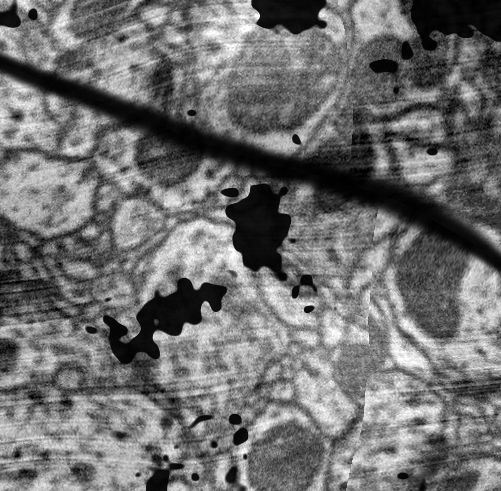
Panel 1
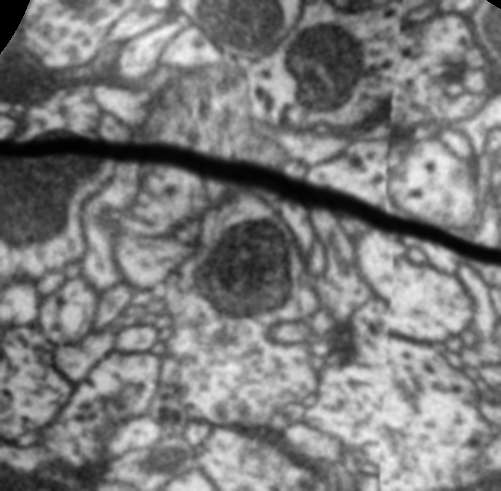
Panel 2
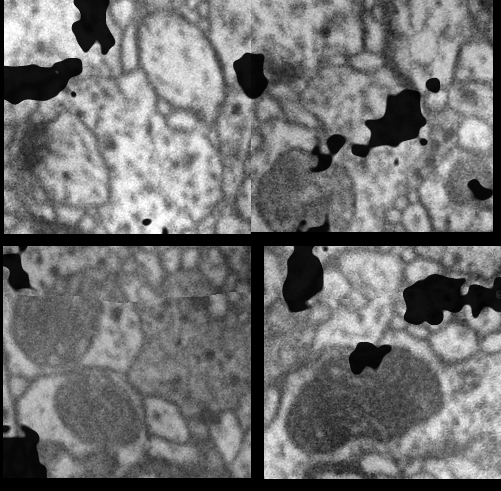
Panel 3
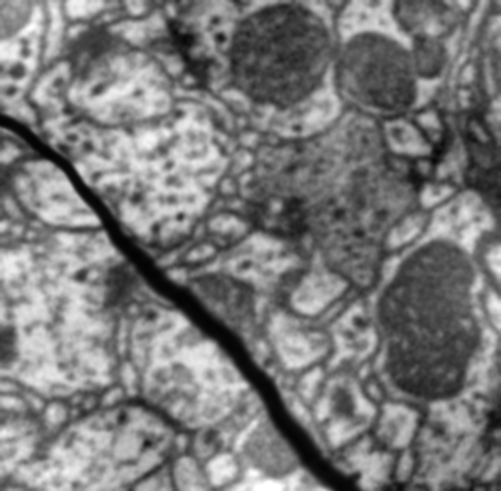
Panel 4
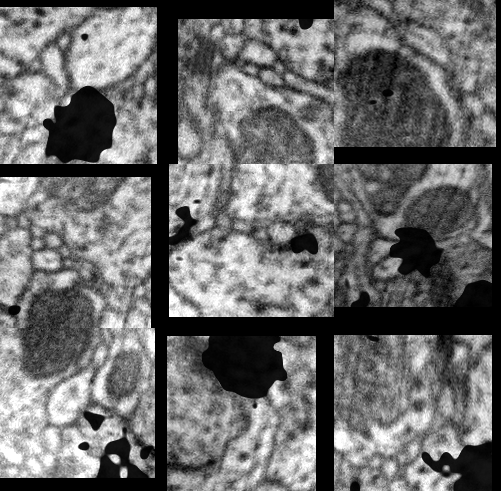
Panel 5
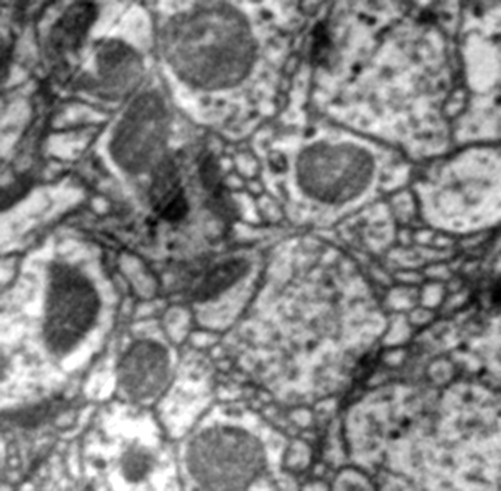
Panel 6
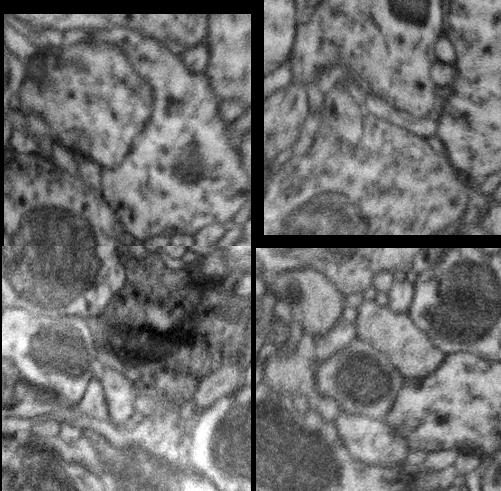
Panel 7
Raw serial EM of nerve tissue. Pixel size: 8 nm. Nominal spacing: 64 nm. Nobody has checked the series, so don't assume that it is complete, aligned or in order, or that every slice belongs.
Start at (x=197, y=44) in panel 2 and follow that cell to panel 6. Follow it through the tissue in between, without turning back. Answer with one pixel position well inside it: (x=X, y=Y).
(x=70, y=147)

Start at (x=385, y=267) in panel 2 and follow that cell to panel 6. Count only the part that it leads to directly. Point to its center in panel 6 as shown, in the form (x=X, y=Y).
(x=474, y=190)

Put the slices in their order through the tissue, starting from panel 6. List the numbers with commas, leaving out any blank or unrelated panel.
6, 1, 7, 5, 4, 3, 2

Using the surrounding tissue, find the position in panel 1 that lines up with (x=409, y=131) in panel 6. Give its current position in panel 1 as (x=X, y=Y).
(x=99, y=124)

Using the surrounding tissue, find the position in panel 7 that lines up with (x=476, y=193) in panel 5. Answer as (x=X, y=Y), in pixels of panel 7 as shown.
(x=38, y=317)

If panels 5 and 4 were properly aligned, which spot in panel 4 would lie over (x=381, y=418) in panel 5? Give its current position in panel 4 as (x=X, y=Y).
(x=265, y=94)

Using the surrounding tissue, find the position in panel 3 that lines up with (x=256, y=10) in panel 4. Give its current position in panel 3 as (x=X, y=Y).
(x=8, y=307)

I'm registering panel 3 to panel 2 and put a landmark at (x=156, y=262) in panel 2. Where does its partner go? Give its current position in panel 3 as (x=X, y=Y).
(x=378, y=271)

